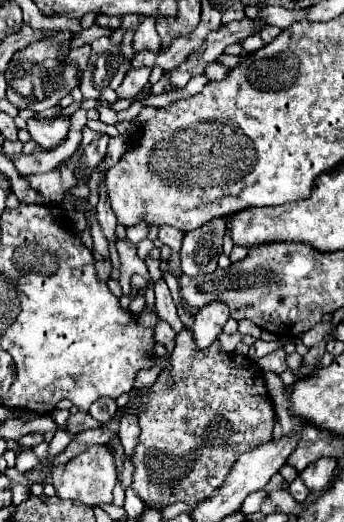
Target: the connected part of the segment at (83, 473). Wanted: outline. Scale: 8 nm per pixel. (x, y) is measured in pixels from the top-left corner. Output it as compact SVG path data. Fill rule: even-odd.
M90 446L80 456L72 458L68 464L52 468L52 484L56 488L58 498L78 500L88 506L102 506L112 502L112 488L116 484L116 468L112 462L112 454L106 446Z

